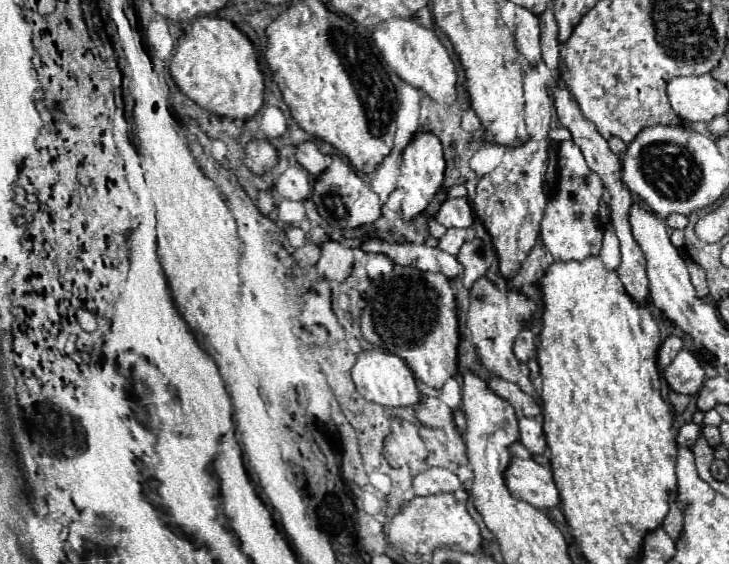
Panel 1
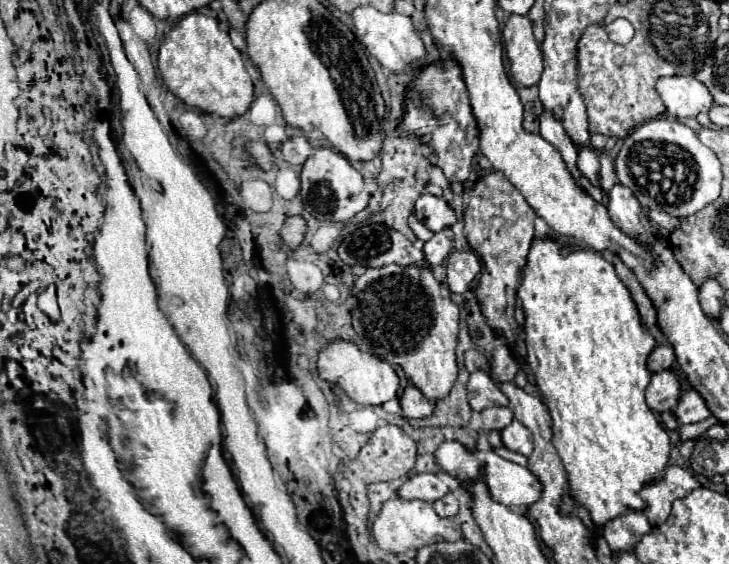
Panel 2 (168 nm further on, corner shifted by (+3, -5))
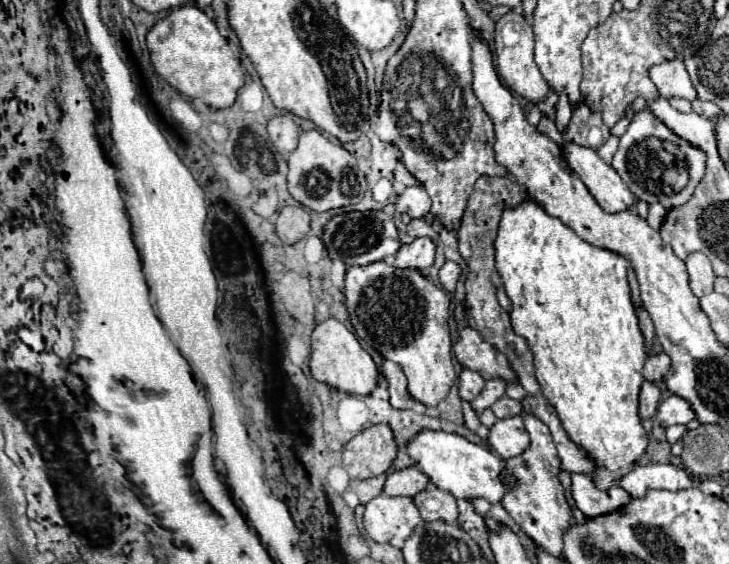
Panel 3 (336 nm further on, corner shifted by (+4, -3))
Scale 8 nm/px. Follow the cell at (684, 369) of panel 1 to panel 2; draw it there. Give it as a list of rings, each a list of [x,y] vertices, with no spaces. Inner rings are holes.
[[[676,369],[660,371],[652,375],[652,381],[646,389],[646,403],[652,411],[674,411],[682,395],[682,383]]]

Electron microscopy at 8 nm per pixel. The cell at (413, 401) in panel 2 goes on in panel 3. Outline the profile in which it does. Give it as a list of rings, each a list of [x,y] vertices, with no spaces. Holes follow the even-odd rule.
[[[383,361],[381,373],[389,381],[389,403],[395,409],[413,409],[415,399],[407,391],[407,379],[399,365],[395,365],[393,361]]]

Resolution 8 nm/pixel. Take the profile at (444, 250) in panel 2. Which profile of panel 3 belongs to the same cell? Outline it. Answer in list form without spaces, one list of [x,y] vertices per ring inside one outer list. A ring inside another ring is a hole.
[[[429,237],[415,239],[413,243],[403,243],[399,253],[395,253],[393,267],[399,269],[425,269],[431,267],[435,259],[435,243]]]

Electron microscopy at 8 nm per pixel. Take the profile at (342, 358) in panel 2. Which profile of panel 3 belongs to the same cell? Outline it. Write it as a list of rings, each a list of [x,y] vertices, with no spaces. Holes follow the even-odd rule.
[[[325,319],[315,325],[311,333],[311,377],[323,381],[339,391],[353,395],[369,395],[377,387],[377,365],[371,355],[361,349],[355,335],[337,319]]]

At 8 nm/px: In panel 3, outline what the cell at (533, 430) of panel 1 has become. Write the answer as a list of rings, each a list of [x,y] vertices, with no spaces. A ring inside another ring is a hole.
[[[521,415],[499,419],[489,429],[487,441],[489,441],[489,445],[493,443],[491,445],[493,451],[503,459],[511,459],[511,457],[523,453],[527,449],[527,445],[529,445],[529,437],[527,437]]]

